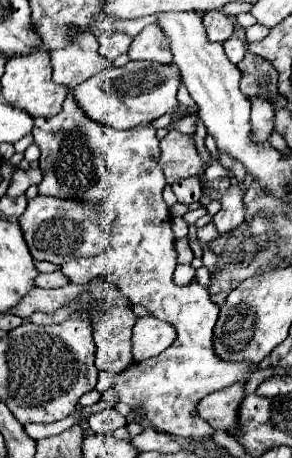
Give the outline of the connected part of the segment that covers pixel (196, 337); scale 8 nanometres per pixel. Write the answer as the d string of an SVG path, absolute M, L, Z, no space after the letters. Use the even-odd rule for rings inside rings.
M68 95L58 115L34 119L32 135L34 143L40 147L40 169L44 175L38 185L40 195L106 201L118 211L118 217L108 231L110 247L92 259L68 261L60 265L60 271L76 285L86 285L100 275L110 279L134 305L146 307L154 317L168 321L178 331L176 341L164 353L134 363L120 375L112 375L112 391L130 407L144 407L146 417L158 431L184 438L210 437L214 429L196 415L198 401L234 381L248 381L250 373L258 369L250 363L226 363L214 357L212 329L218 319L218 307L210 301L208 289L200 283L178 287L172 281L176 267L176 237L170 229L168 205L162 199L166 179L158 165L160 149L156 131L150 125L116 131L94 123L78 109L72 95Z

